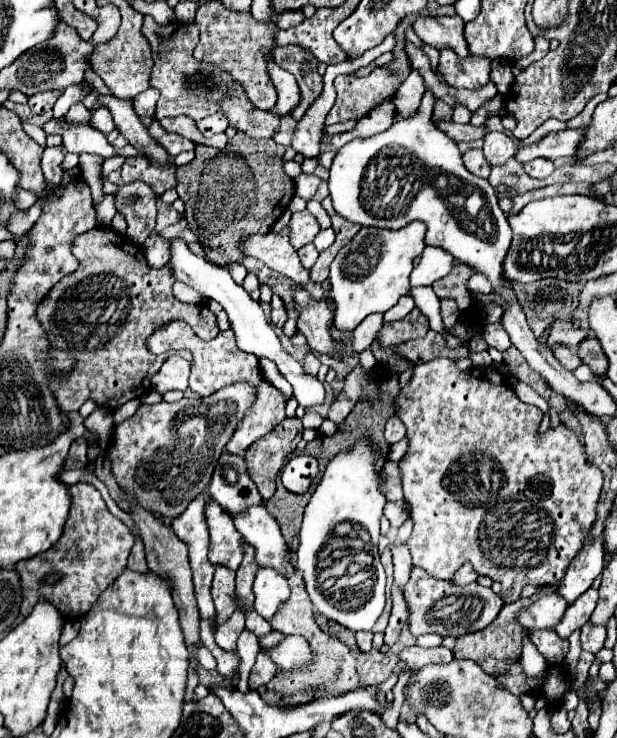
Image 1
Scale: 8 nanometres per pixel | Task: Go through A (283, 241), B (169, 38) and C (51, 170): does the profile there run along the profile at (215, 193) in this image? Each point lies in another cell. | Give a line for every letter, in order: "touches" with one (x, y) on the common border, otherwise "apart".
A: touches (248, 237)
B: touches (254, 138)
C: apart

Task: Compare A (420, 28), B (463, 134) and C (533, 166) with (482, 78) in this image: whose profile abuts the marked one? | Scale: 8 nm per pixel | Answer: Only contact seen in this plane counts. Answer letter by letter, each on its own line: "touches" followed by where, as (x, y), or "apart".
A: touches (454, 51)
B: apart
C: apart

